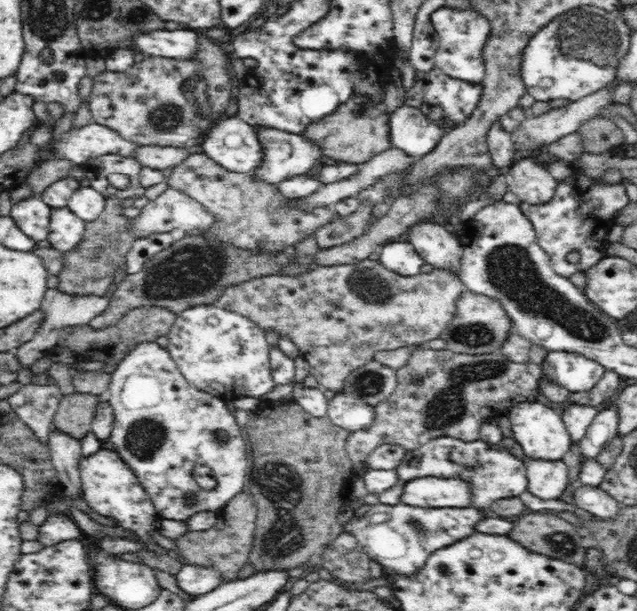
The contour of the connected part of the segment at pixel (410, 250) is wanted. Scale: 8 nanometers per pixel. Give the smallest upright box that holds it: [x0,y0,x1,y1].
[378,242,425,277]

